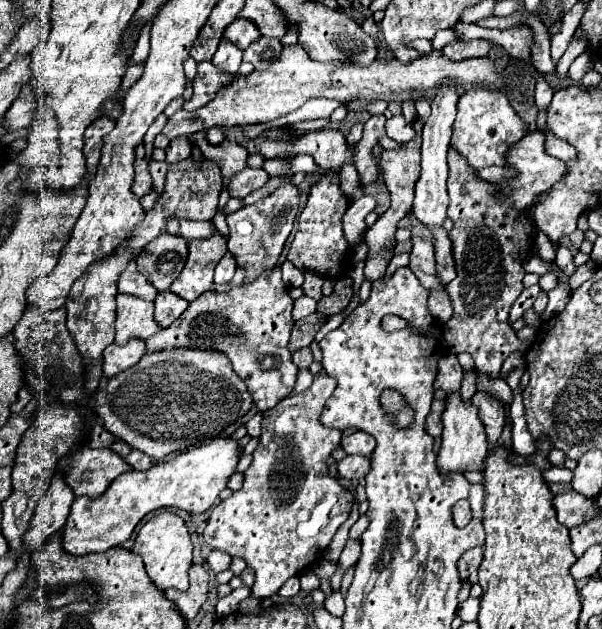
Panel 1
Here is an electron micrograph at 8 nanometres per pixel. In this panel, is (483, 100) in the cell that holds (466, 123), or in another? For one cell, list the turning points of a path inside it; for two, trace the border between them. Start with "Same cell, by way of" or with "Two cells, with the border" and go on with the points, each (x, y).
Same cell, by way of (473, 113)

